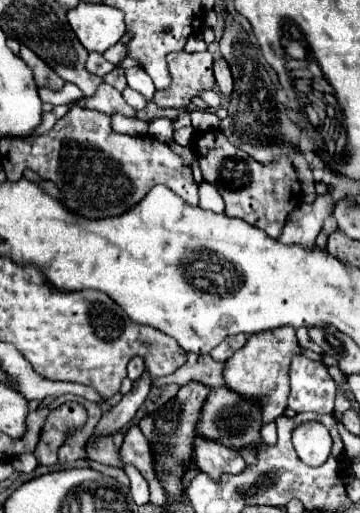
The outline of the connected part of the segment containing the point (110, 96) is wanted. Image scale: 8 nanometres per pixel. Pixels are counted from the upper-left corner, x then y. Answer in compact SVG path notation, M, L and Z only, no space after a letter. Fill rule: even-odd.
M101 82L101 86L97 88L97 92L93 96L83 96L71 104L101 110L103 114L109 114L109 116L113 116L113 114L123 114L123 116L131 116L131 118L137 116L137 112L123 100L121 92L105 82Z

